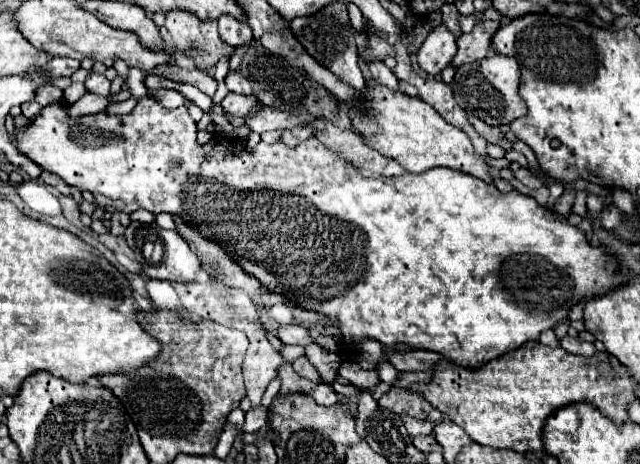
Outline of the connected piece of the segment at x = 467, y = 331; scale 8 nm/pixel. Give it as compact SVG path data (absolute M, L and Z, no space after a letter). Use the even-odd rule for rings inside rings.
M142 97L134 111L130 115L122 117L110 117L106 113L98 113L96 117L102 117L100 121L94 121L96 127L92 127L94 115L80 117L72 123L72 119L66 113L64 103L52 103L38 113L32 123L26 129L16 129L16 139L18 139L18 149L30 157L34 163L38 163L42 169L56 173L62 177L68 185L78 187L80 191L90 191L102 205L102 207L114 207L124 213L132 213L136 209L146 209L150 213L162 213L168 211L170 215L178 215L188 227L200 231L206 239L218 243L240 267L244 273L256 277L270 293L280 293L294 305L306 311L316 311L326 315L334 325L340 329L340 343L350 349L358 351L362 341L374 339L382 343L384 347L396 347L396 345L406 345L414 349L426 349L444 355L452 363L466 367L466 369L480 369L492 359L498 359L512 349L522 347L526 341L536 341L544 329L552 329L558 321L566 319L568 309L586 297L602 295L604 291L610 291L612 287L618 287L622 283L624 275L616 273L618 265L616 261L608 259L604 249L592 249L584 237L584 233L572 225L568 225L566 217L560 217L552 213L550 209L540 207L534 197L522 195L518 191L512 193L500 193L494 185L488 185L468 173L456 171L456 169L446 169L446 167L436 167L428 169L420 175L414 173L402 173L400 177L364 177L354 163L348 159L342 159L338 151L326 149L316 137L310 137L302 141L296 147L286 145L284 141L276 141L272 145L258 143L254 151L248 151L246 147L232 147L234 141L222 139L222 137L212 137L208 143L200 145L196 141L196 123L188 115L186 107L176 107L176 109L166 109L152 97ZM302 295L310 295L310 303L302 299Z

